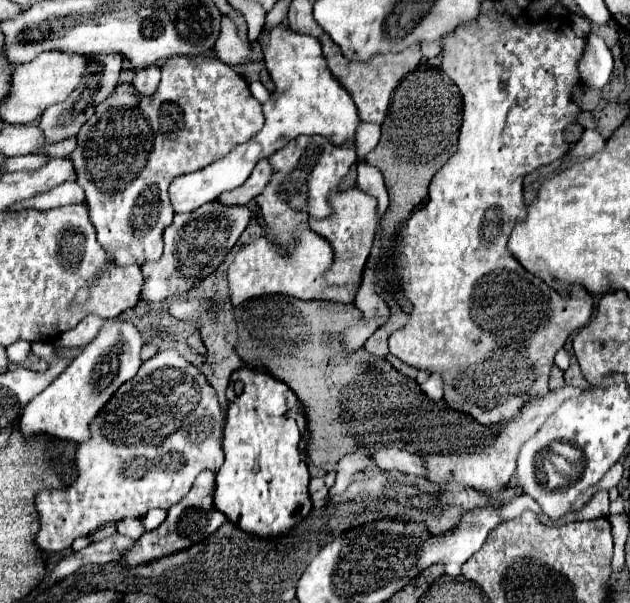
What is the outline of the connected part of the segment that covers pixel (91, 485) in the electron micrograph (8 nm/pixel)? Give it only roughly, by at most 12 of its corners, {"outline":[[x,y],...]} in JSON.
{"outline":[[166,349],[44,489],[38,549],[140,519],[222,467],[214,387]]}

